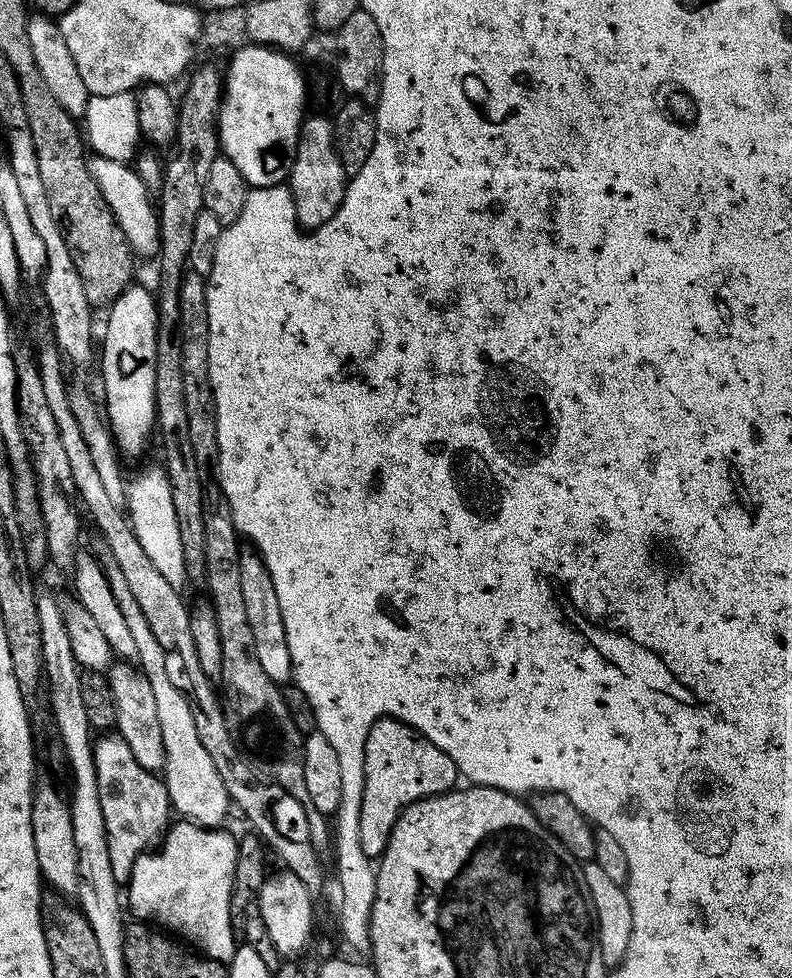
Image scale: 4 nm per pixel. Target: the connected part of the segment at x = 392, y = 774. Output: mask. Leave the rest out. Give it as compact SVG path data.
M391 718L376 720L370 726L364 747L364 769L366 782L362 790L362 814L358 817L358 839L362 842L362 854L370 858L384 855L394 822L407 804L447 792L458 780L454 762L450 762L445 752L415 728Z

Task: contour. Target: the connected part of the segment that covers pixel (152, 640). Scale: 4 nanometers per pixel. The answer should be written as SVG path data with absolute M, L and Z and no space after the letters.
M118 569L107 571L108 582L115 601L122 611L122 616L134 637L134 644L138 647L138 664L144 676L150 682L154 693L154 702L157 703L158 722L161 723L162 744L166 750L166 758L162 769L162 778L167 786L167 794L171 807L176 809L185 819L199 824L201 827L221 827L223 820L230 809L228 791L210 759L210 754L203 749L199 741L198 730L195 729L194 716L190 711L189 703L182 696L182 692L174 686L166 672L165 652L158 640L150 631L150 626L142 613L142 608L130 593L126 580Z

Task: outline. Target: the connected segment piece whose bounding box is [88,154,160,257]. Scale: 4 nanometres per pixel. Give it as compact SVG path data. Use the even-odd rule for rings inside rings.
M96 154L89 159L88 169L94 182L98 182L98 190L102 190L102 198L106 198L118 226L122 226L122 234L126 234L126 242L132 247L133 253L137 257L155 257L160 250L158 208L153 193L144 185L135 167L114 162L106 154Z

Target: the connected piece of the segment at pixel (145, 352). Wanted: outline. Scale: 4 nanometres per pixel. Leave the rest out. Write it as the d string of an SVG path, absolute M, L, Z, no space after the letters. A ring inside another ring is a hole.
M139 282L133 283L125 290L125 292L114 301L107 309L108 325L104 328L104 349L99 349L98 360L100 356L100 380L104 383L104 404L102 400L102 408L106 413L106 423L112 430L112 438L116 441L116 447L121 453L140 452L148 444L148 435L153 435L156 428L156 391L154 390L154 374L156 373L156 327L158 326L158 318L160 313L156 307L156 297L150 291L147 292Z

